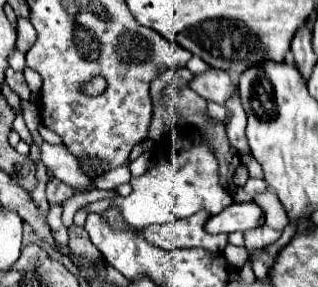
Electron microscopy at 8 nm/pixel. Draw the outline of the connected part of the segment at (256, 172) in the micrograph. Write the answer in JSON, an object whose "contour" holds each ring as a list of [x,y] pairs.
{"contour":[[[233,97],[227,101],[229,105],[225,105],[229,109],[229,117],[227,117],[227,137],[229,137],[229,143],[231,147],[237,149],[239,157],[241,157],[241,163],[247,167],[249,175],[251,177],[259,177],[263,179],[263,171],[261,171],[261,165],[253,159],[253,153],[247,145],[247,137],[245,137],[245,127],[247,127],[247,115],[241,107],[241,101],[239,97]]]}

